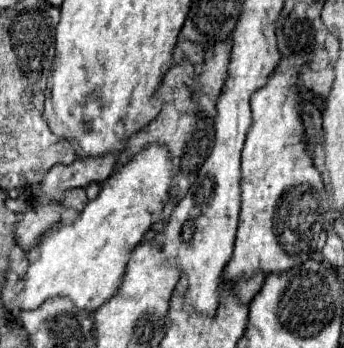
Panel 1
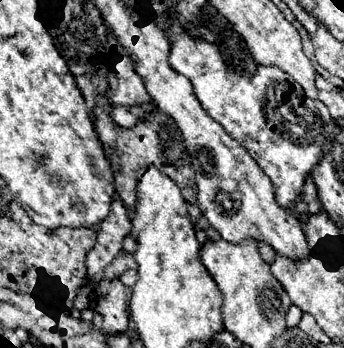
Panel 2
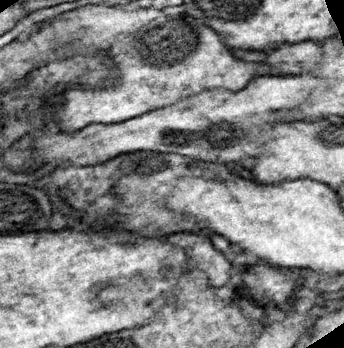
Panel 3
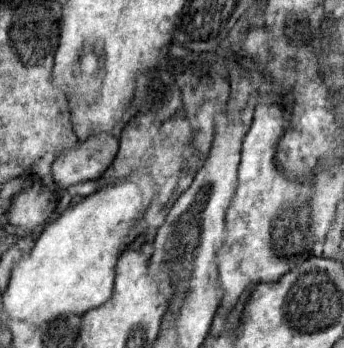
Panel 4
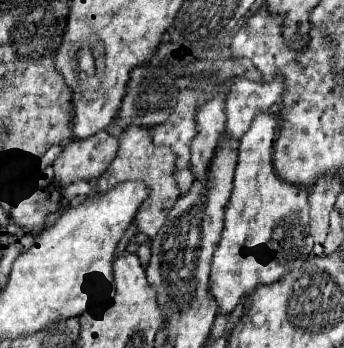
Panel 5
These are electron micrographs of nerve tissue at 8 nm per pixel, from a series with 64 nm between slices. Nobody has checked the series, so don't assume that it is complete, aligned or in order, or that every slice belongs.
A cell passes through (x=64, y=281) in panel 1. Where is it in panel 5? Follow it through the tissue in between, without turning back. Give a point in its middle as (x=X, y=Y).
(x=70, y=268)

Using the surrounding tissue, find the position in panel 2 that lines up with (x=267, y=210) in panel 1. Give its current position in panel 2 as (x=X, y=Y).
(x=262, y=128)

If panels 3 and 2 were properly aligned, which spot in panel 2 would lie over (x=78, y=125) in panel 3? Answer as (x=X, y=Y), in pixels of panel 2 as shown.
(x=181, y=68)

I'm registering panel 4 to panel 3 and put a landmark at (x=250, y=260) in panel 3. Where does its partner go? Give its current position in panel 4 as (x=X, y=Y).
(x=61, y=207)

